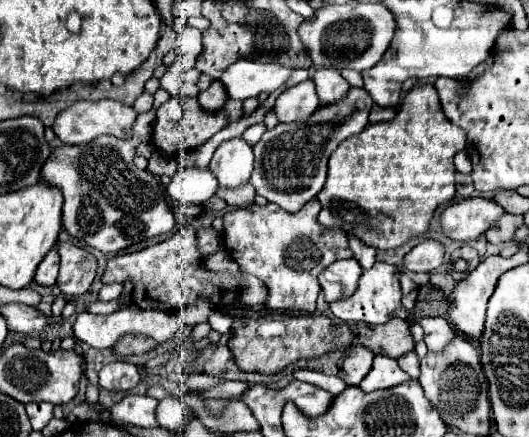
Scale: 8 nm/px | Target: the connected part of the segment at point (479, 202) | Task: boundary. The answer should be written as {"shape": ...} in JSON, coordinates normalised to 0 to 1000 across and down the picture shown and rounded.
{"shape":[[[877,453],[851,467],[836,490],[836,526],[854,549],[900,549],[945,494],[953,476],[930,453]]]}

